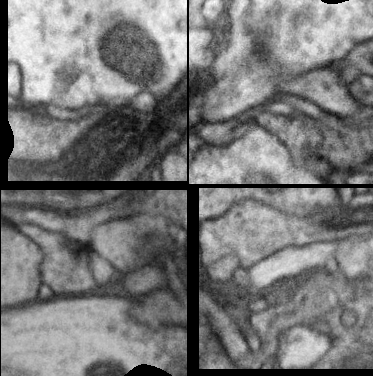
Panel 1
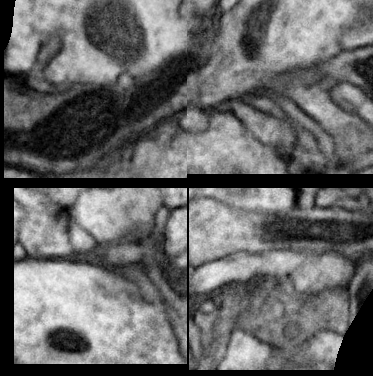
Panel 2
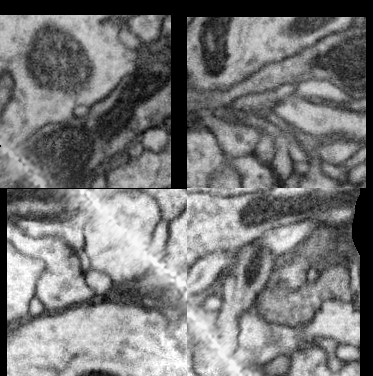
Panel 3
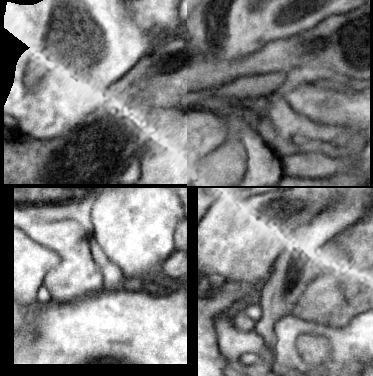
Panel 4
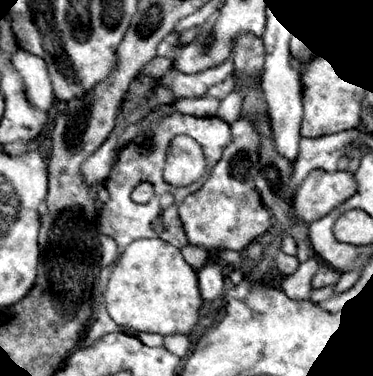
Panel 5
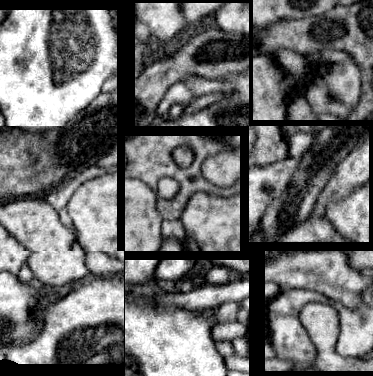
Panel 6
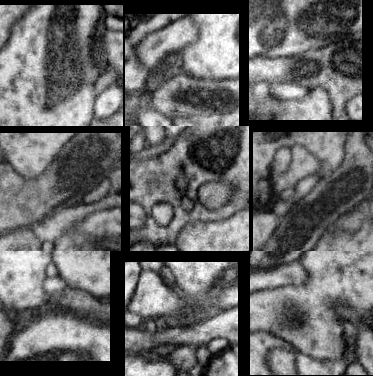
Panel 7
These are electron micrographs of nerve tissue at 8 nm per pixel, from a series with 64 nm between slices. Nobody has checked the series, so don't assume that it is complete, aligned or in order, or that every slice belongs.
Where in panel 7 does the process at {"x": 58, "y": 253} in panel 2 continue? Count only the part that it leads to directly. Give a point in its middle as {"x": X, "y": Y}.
{"x": 18, "y": 262}

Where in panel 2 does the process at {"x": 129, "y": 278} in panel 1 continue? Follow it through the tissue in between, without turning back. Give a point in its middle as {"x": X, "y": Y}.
{"x": 125, "y": 254}

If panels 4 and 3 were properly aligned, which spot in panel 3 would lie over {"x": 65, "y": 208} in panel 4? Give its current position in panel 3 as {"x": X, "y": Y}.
{"x": 57, "y": 221}

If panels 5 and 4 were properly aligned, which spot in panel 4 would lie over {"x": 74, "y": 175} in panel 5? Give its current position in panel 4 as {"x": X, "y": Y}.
{"x": 148, "y": 88}

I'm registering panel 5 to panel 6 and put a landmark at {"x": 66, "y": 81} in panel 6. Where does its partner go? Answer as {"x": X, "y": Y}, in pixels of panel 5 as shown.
{"x": 11, "y": 229}

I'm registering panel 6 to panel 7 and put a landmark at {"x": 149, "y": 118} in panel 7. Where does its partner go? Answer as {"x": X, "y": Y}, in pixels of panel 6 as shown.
{"x": 185, "y": 72}

